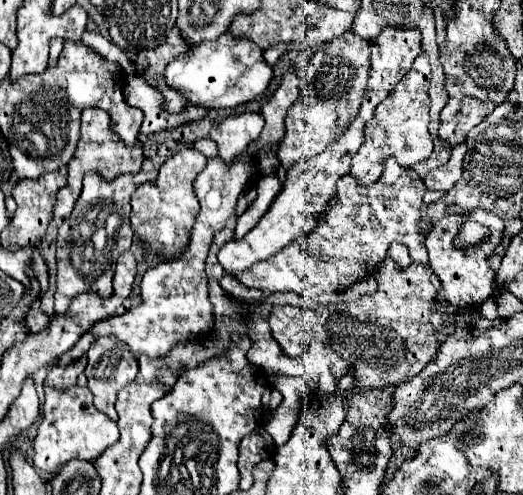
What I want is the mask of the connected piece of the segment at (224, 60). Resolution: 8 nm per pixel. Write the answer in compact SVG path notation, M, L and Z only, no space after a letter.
M228 33L206 45L190 45L192 51L180 55L166 67L166 83L206 109L234 109L262 95L272 79L272 69L264 63L262 51L250 41L234 41Z

